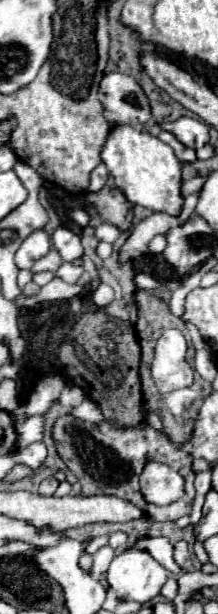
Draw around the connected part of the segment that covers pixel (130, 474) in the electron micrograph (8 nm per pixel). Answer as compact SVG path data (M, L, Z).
M62 416L56 420L54 424L54 440L56 440L56 448L60 458L64 460L64 464L72 470L72 474L78 478L78 482L82 484L82 494L84 496L94 496L94 494L114 494L118 498L124 498L132 504L136 504L138 508L142 508L152 520L158 522L174 522L180 516L188 516L192 512L192 504L194 504L194 474L190 472L190 482L186 482L186 494L170 504L170 506L152 506L144 500L144 496L140 494L140 484L138 478L146 466L146 438L142 434L142 430L132 430L132 428L116 428L110 422L104 422L100 426L78 420L74 416Z

